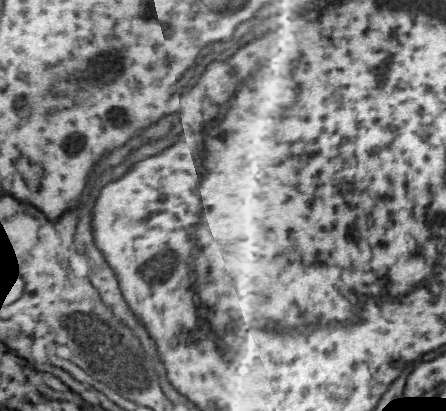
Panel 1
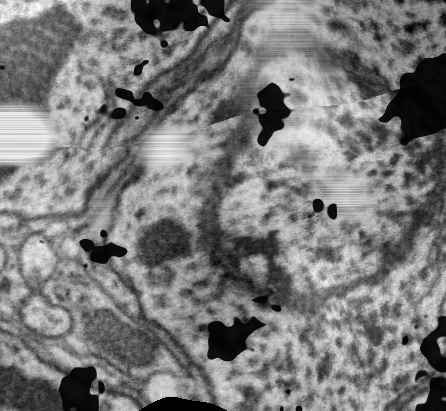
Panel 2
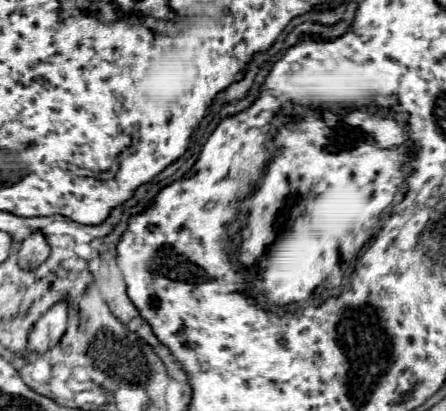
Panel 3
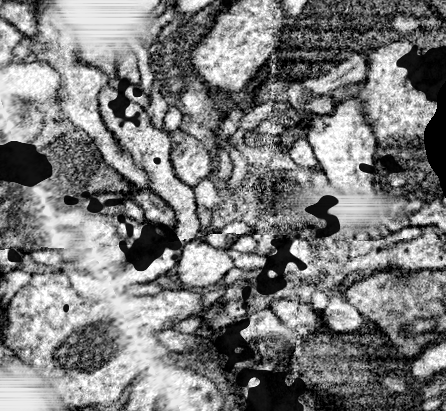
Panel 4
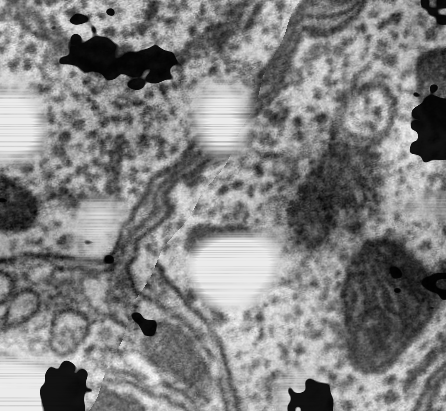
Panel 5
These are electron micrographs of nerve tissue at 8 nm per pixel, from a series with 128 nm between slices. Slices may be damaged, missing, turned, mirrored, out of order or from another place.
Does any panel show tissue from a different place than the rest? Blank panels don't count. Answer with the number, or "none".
4

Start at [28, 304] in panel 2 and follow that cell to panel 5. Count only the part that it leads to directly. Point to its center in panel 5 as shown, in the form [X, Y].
[69, 328]

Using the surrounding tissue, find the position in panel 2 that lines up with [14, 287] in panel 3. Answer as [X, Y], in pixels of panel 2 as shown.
[20, 291]

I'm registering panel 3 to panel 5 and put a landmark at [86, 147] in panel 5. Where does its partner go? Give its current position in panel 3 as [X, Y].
[98, 135]

